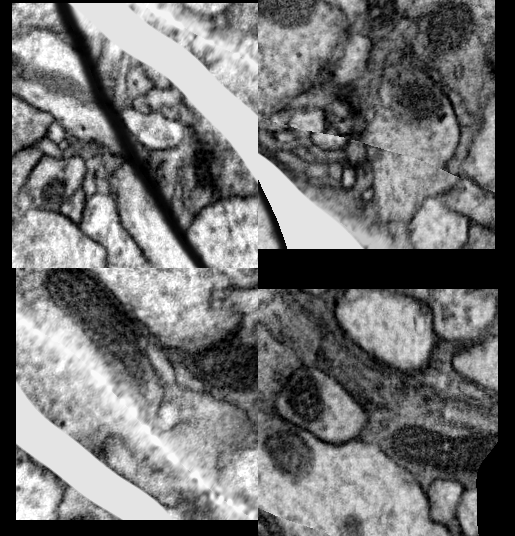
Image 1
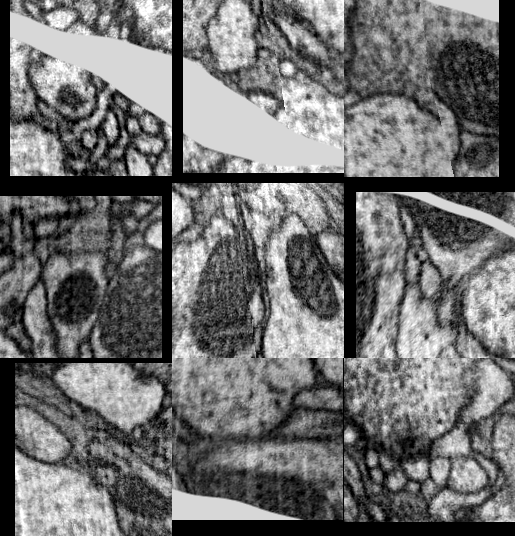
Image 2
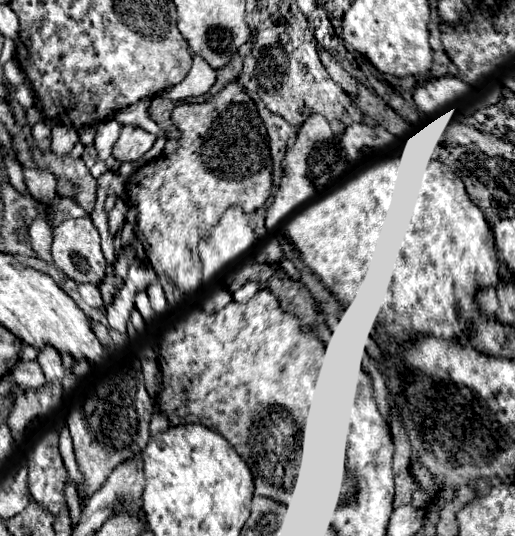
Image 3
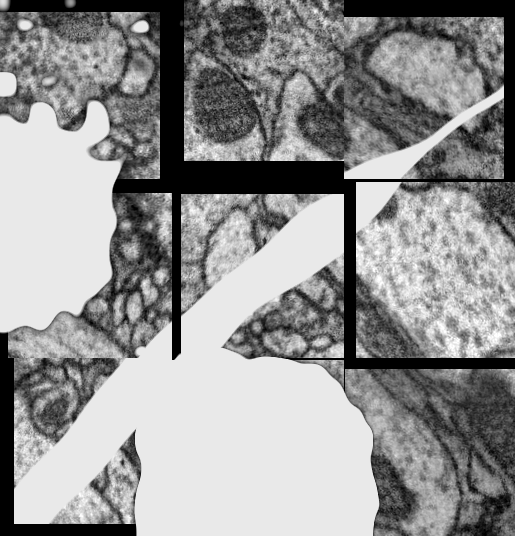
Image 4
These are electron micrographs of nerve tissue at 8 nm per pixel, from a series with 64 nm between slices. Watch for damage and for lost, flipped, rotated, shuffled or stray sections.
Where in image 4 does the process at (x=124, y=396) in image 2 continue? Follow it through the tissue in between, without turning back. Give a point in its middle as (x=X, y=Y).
(x=443, y=74)

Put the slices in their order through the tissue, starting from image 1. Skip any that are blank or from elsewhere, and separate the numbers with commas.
1, 4, 3, 2

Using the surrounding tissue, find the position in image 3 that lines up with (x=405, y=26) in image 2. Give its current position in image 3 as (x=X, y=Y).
(x=208, y=356)

